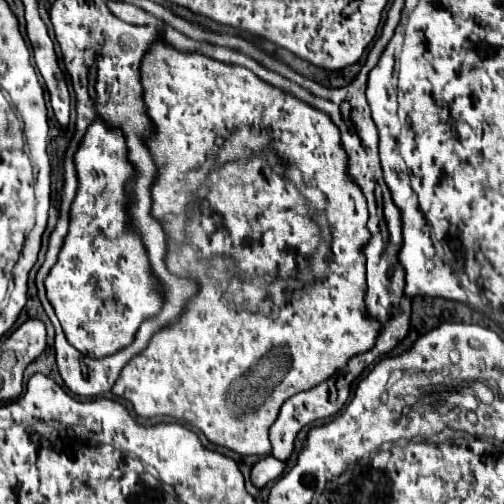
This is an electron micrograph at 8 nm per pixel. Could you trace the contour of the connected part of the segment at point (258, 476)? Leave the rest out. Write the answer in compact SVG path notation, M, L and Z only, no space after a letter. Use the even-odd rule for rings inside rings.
M266 455L264 459L260 459L260 461L252 467L250 481L252 481L258 489L262 489L266 483L278 479L278 477L282 475L282 471L284 471L284 463L278 461L278 459L274 459L272 455Z

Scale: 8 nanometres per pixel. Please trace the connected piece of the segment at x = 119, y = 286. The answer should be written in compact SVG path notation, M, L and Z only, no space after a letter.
M98 115L78 145L74 165L78 175L78 197L74 197L70 209L70 231L58 253L58 261L50 269L44 285L48 301L52 303L56 317L62 323L68 343L76 347L82 355L102 359L114 355L116 351L128 347L134 341L142 321L156 317L162 311L164 295L160 279L150 267L148 251L142 243L142 237L134 231L132 217L128 213L128 205L134 203L134 197L126 191L126 185L128 181L136 179L136 169L128 161L128 145L124 131L108 125Z

